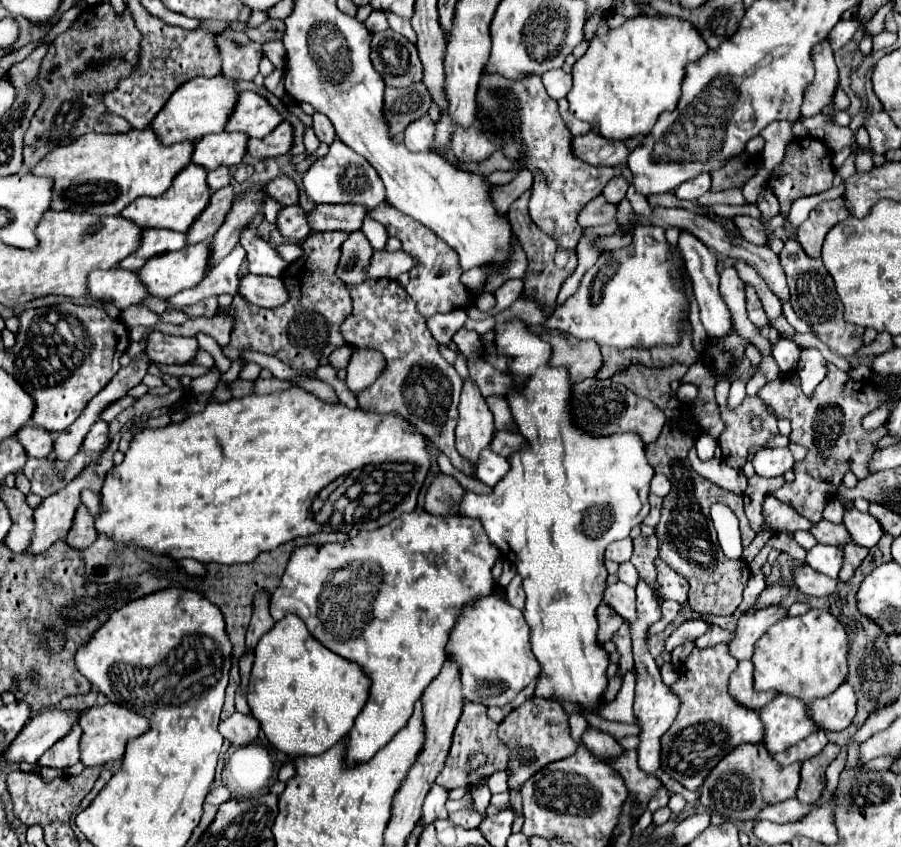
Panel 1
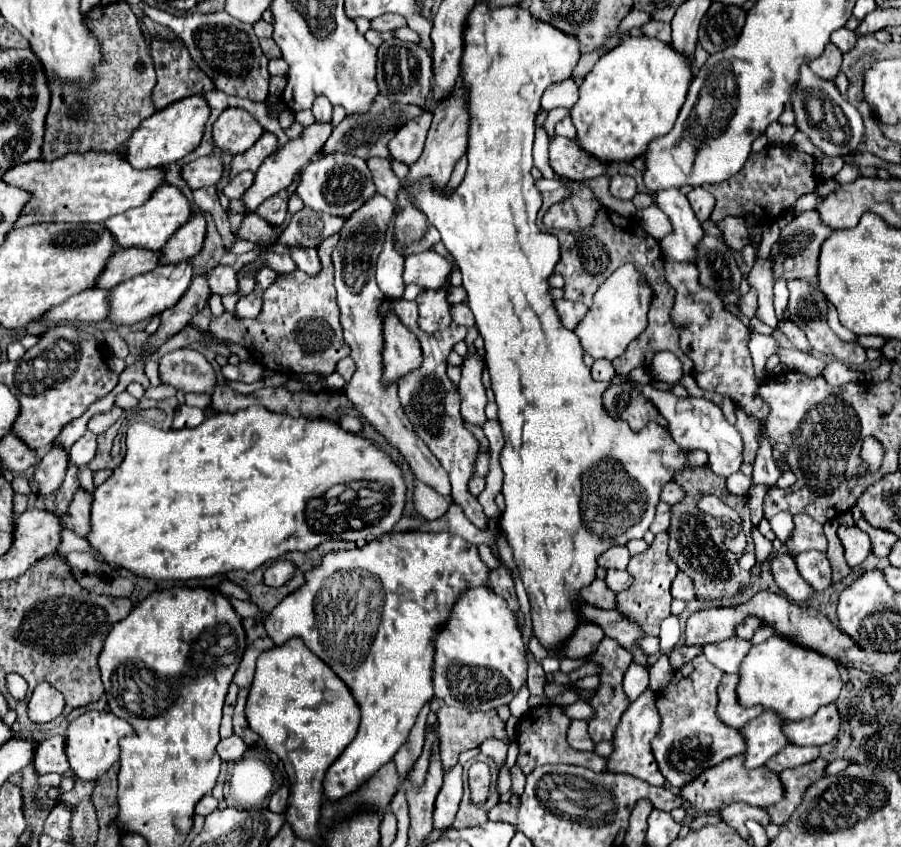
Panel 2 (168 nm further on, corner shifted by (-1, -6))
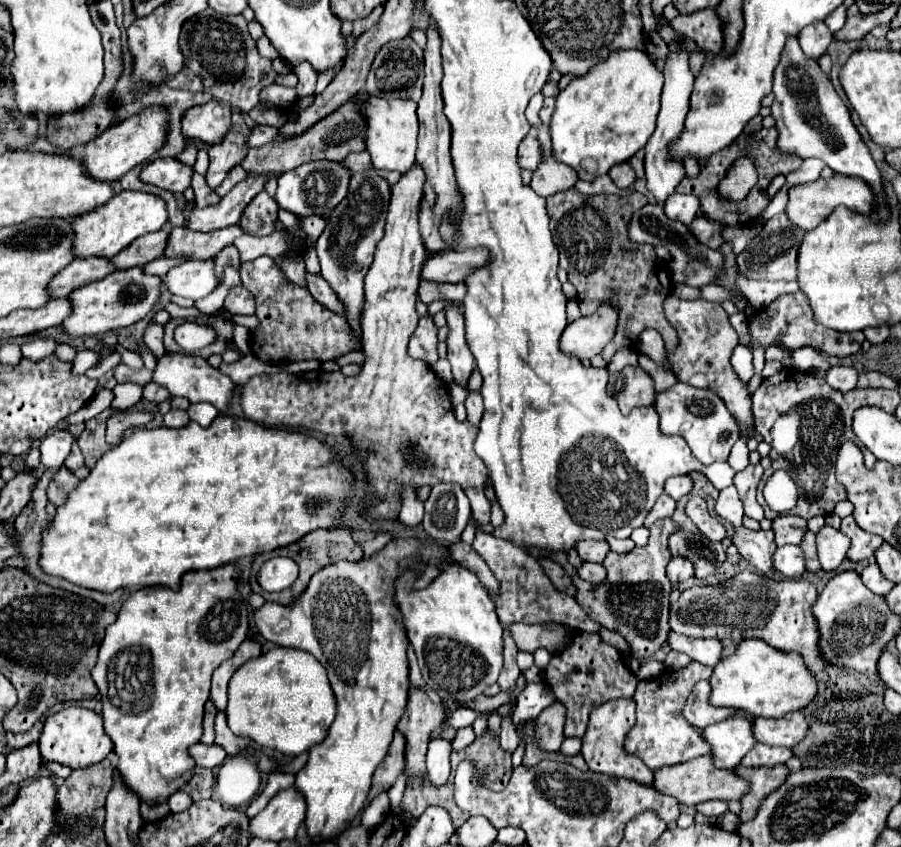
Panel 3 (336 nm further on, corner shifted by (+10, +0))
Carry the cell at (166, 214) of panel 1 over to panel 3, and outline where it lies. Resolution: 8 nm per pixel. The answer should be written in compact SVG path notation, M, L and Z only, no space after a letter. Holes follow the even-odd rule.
M120 191L102 209L94 209L72 221L76 231L74 253L76 257L88 257L88 255L114 257L122 249L126 249L136 237L158 231L166 223L168 223L168 207L164 199L144 191Z

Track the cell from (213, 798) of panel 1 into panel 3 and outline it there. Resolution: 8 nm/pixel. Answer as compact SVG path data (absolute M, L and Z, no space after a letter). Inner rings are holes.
M186 791L174 793L174 795L170 797L170 801L168 801L168 807L170 807L170 811L174 811L174 813L178 813L178 811L182 811L182 809L188 809L190 805L192 805L192 797L190 797Z

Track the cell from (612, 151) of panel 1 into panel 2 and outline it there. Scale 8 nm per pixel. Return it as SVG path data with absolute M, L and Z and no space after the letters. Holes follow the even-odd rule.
M555 135L549 143L549 165L557 177L569 181L593 179L605 175L607 171L605 163L585 155L585 151L581 151L575 141L559 135Z

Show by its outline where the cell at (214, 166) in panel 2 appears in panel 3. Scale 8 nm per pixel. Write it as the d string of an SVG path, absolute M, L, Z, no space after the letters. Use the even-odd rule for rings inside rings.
M166 157L166 159L156 159L156 161L148 163L142 169L140 179L144 183L156 185L160 189L168 189L172 193L182 193L190 185L192 173L194 173L192 167L184 165L182 161L178 161L174 157Z

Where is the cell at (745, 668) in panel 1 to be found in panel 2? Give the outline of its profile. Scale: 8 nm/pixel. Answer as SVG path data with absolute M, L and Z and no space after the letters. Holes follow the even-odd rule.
M723 675L721 683L717 685L717 695L719 695L719 703L717 703L717 717L727 725L727 727L735 727L741 729L747 721L751 721L753 717L763 713L763 707L741 707L737 703L737 681L739 675Z

